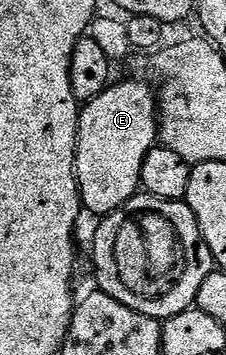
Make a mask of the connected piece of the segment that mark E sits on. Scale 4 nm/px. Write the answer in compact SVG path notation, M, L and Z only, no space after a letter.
M119 82L107 87L101 96L86 103L79 111L79 135L75 153L75 179L79 182L79 200L84 211L98 216L112 214L140 193L139 177L145 156L157 145L159 137L159 107L157 94L147 82Z

